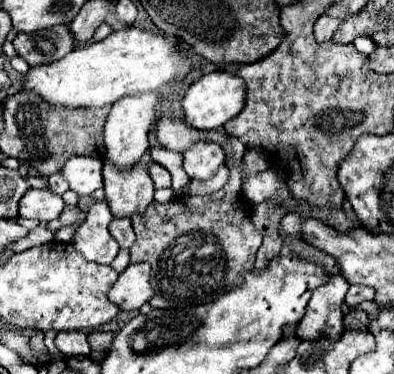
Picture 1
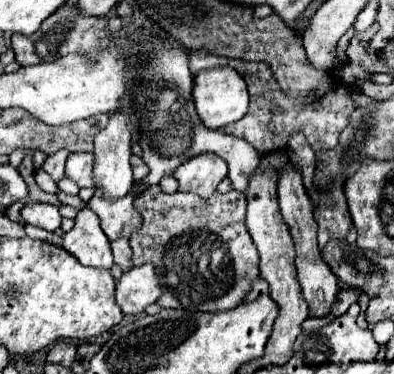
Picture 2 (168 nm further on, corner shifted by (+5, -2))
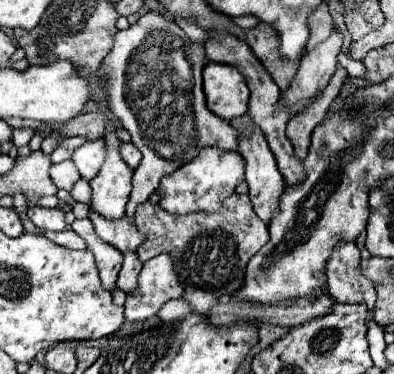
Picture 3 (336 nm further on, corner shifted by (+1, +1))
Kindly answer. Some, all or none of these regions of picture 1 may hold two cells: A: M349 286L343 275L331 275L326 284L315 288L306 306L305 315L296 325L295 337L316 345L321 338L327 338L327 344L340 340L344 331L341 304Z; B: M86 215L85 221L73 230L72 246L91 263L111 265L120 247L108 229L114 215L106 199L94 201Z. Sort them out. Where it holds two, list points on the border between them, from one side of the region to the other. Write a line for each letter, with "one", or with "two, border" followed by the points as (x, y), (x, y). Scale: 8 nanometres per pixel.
A: one
B: one

